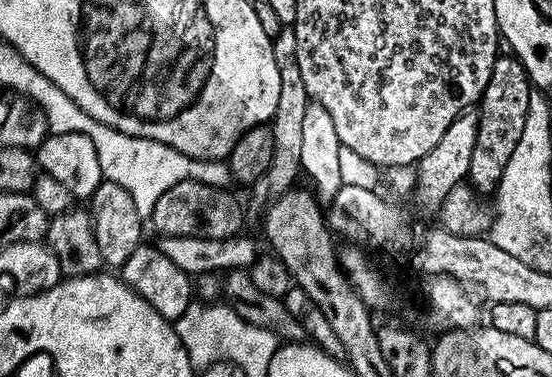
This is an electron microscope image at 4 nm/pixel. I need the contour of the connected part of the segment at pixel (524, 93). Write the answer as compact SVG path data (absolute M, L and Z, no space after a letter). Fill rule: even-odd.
M512 54L498 55L495 66L491 66L491 78L476 109L479 130L475 134L475 150L471 153L467 180L478 193L496 193L497 183L507 170L507 161L511 159L519 138L523 138L523 125L527 123L527 102L531 102L533 91L527 70L521 61Z

